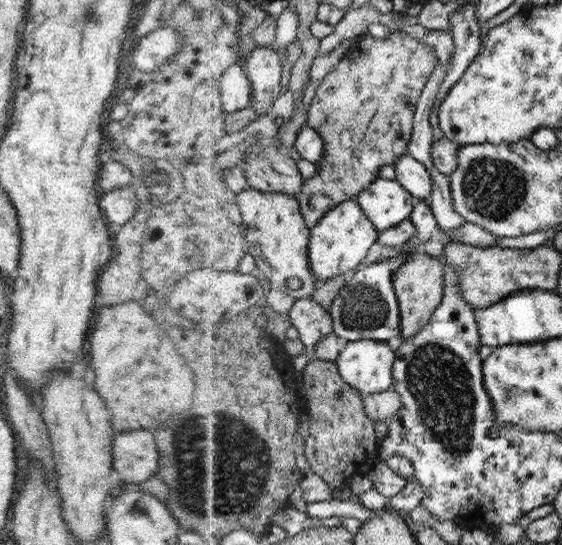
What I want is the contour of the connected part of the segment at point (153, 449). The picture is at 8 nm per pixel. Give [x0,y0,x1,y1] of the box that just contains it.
[112,430,162,483]

